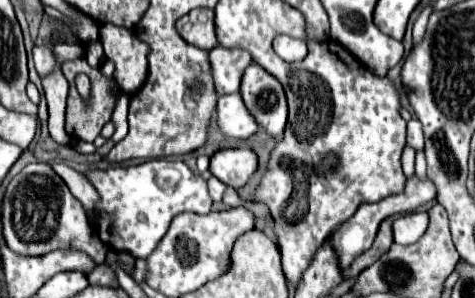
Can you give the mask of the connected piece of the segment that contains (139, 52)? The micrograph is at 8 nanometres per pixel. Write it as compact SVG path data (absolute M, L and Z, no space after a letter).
M105 23L99 27L99 41L105 49L105 57L115 63L113 79L123 93L133 95L147 77L149 45L143 43L133 29Z

